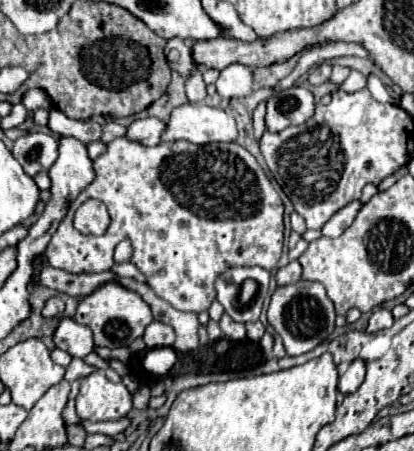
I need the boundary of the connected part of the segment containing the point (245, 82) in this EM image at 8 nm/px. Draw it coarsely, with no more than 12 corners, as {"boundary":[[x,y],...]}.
{"boundary":[[230,64],[220,72],[222,98],[252,94],[252,70]]}

